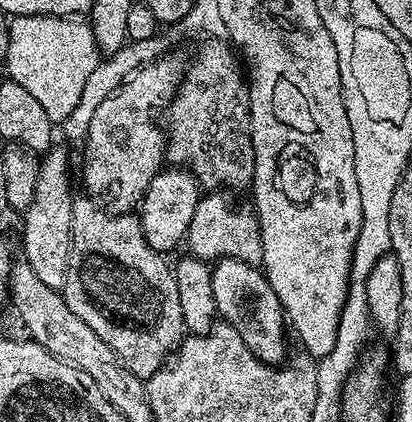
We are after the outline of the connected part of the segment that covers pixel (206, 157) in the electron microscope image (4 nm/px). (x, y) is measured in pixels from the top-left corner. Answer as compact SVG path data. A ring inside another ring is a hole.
M210 39L197 52L193 61L188 61L181 78L181 85L173 95L169 107L163 112L165 154L168 163L184 166L192 172L198 185L205 190L248 189L253 182L255 150L253 132L249 129L249 85L243 64L228 43Z

